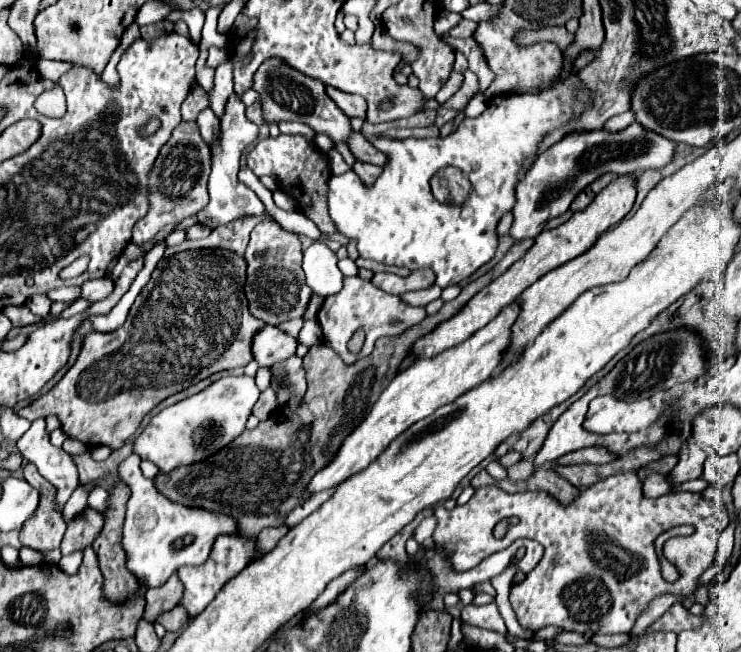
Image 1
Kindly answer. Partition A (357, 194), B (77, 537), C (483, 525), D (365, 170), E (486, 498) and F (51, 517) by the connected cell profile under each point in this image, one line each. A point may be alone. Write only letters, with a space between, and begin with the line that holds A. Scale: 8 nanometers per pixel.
A
B
C E
D
F

